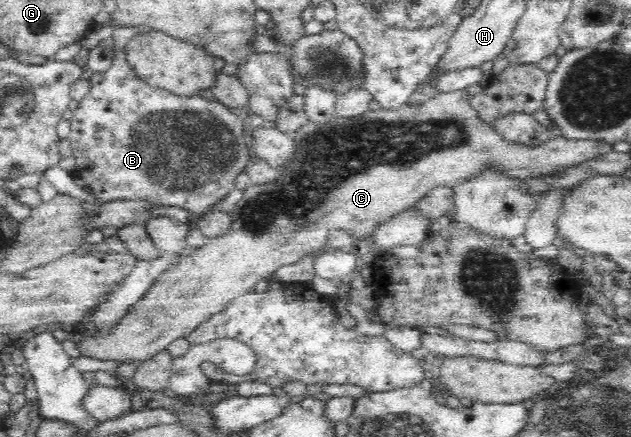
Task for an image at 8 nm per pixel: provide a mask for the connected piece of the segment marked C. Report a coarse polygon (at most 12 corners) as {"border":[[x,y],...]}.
{"border":[[465,90],[309,121],[229,231],[85,356],[141,363],[490,162],[550,182],[615,152],[512,145]]}

